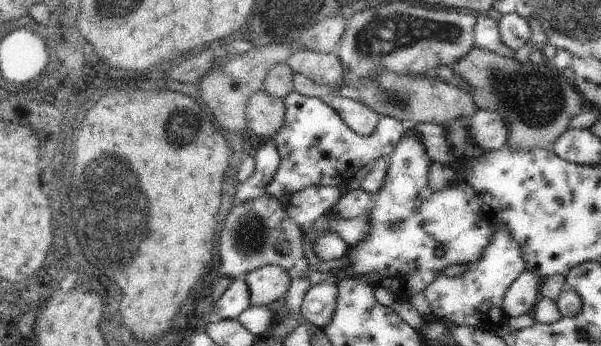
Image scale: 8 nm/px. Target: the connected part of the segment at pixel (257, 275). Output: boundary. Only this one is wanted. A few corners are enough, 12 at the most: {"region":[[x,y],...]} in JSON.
{"region":[[264,266],[242,278],[250,304],[286,298],[290,278],[280,266]]}

